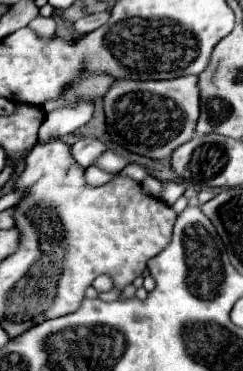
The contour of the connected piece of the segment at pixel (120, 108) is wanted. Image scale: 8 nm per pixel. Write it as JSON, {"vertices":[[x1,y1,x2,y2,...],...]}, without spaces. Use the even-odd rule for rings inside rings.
{"vertices":[[180,76,174,80,114,80,104,94,106,132,112,142,128,152,162,160,180,144,192,138,200,114,198,108,198,76],[134,104,134,108,132,108],[126,118,126,124,124,124]]}

